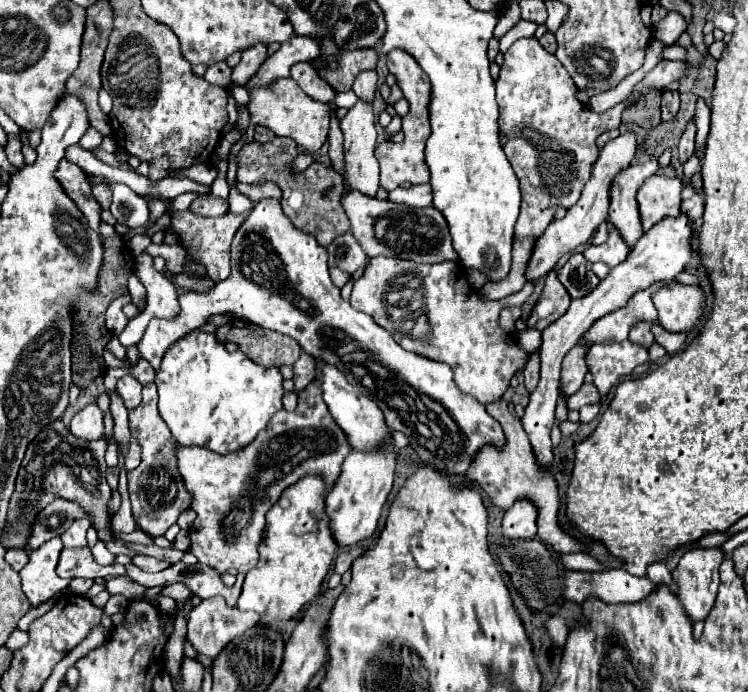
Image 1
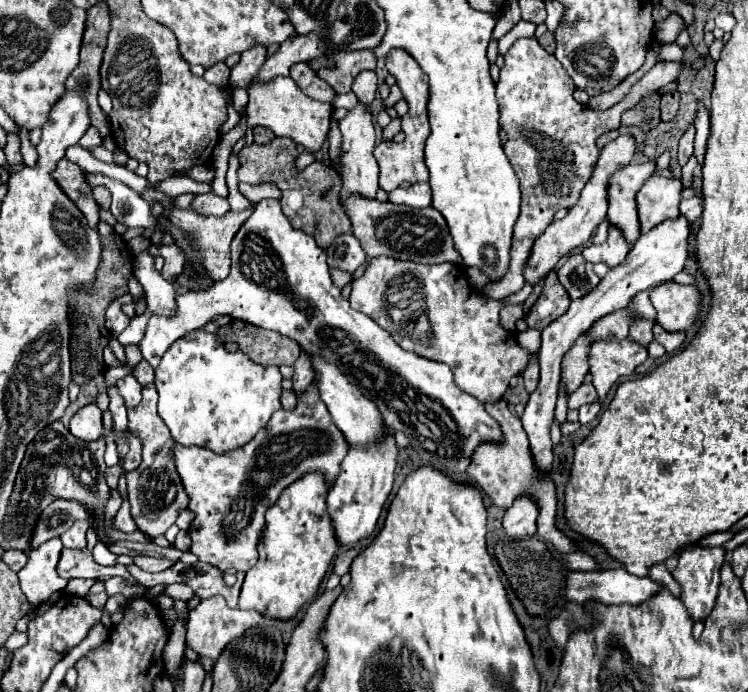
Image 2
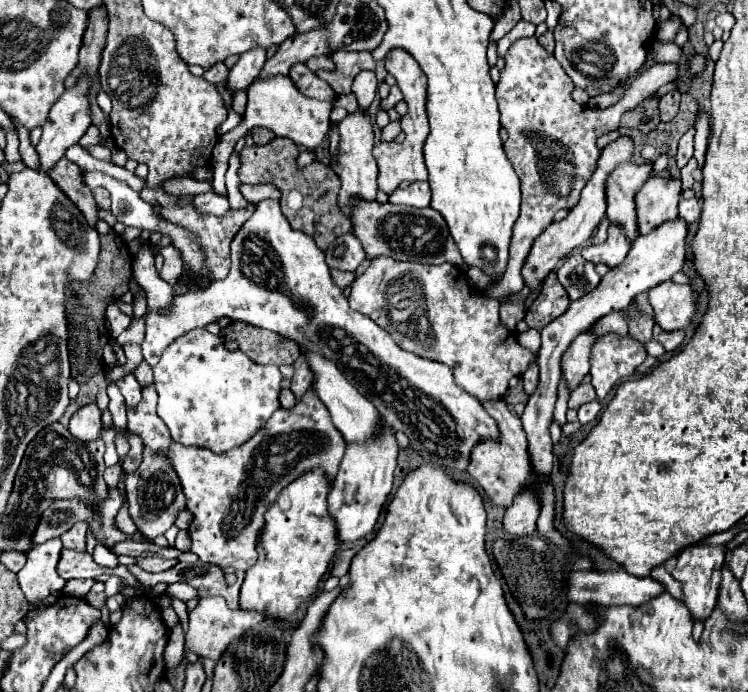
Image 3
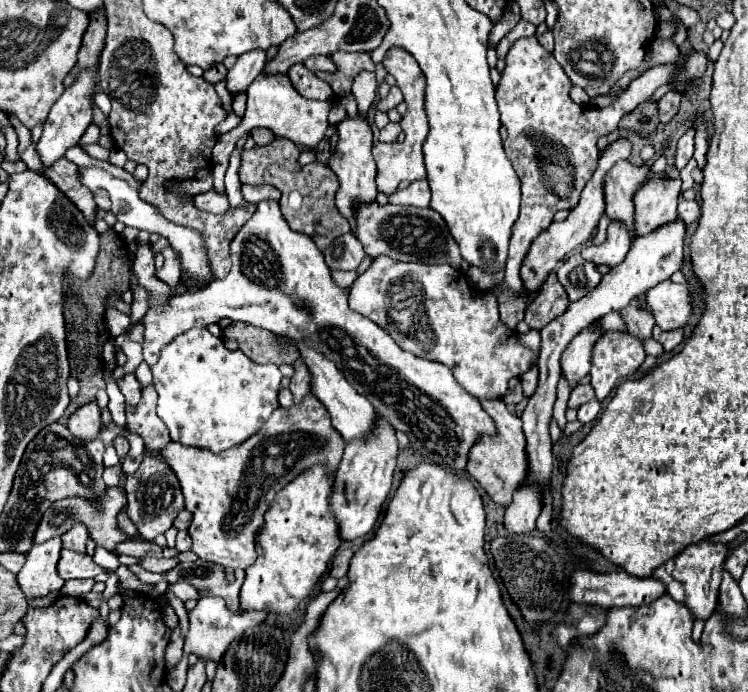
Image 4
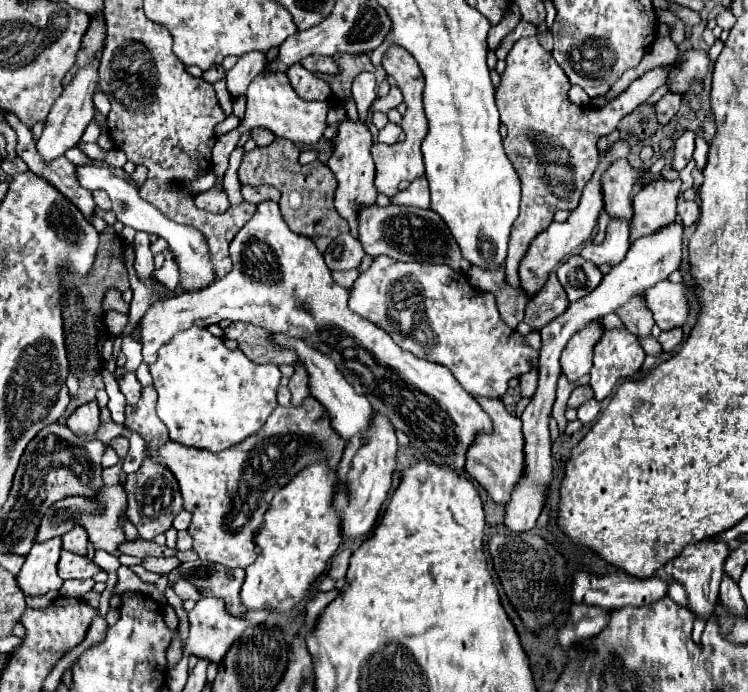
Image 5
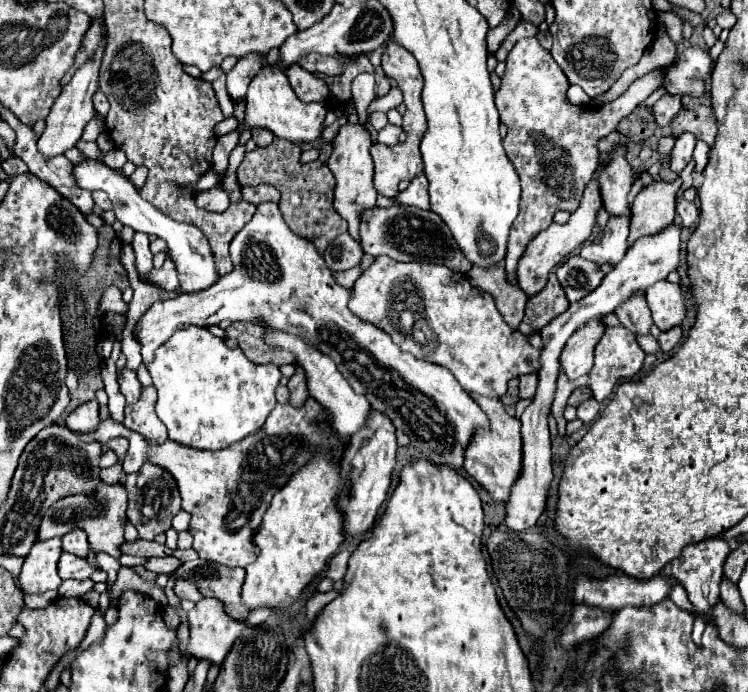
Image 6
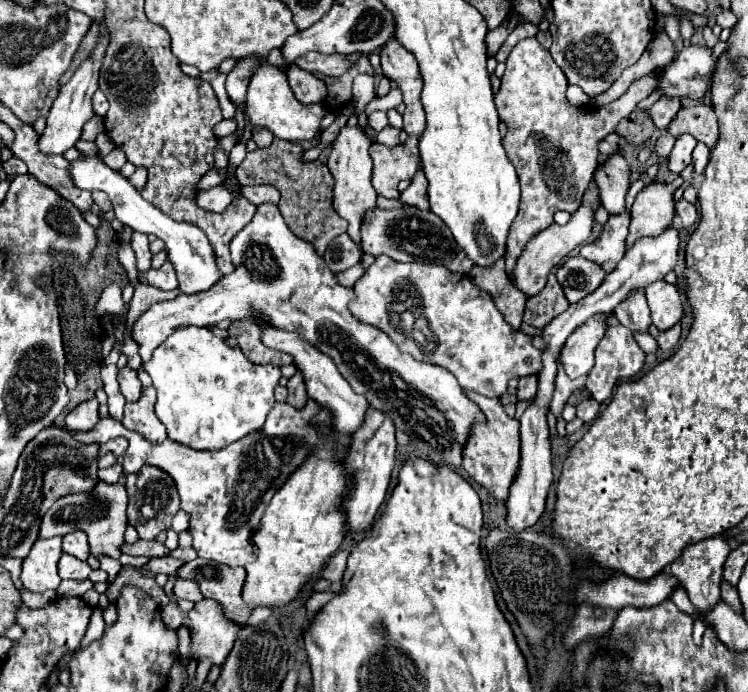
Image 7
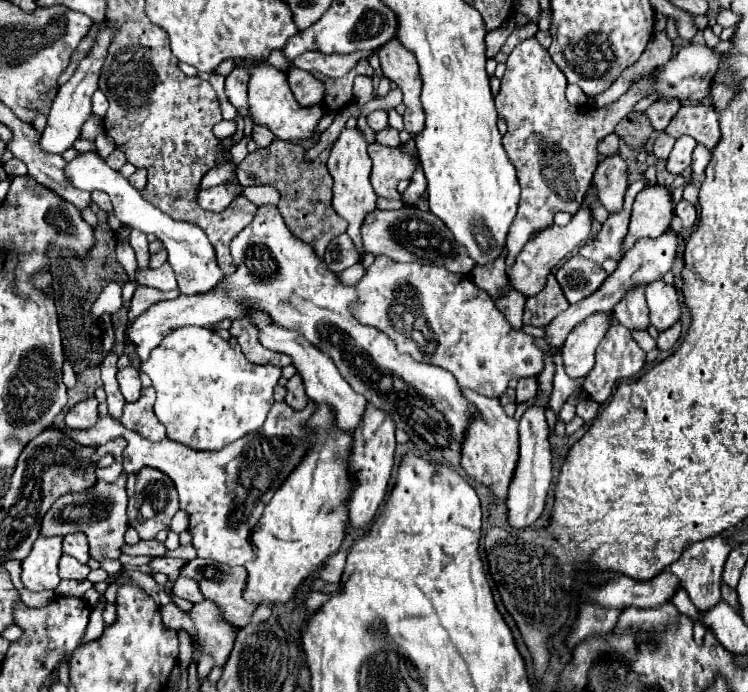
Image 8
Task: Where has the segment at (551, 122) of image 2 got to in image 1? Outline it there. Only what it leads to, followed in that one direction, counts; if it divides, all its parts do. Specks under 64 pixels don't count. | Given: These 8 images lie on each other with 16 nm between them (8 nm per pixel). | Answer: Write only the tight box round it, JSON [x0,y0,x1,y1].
[480,38,686,300]

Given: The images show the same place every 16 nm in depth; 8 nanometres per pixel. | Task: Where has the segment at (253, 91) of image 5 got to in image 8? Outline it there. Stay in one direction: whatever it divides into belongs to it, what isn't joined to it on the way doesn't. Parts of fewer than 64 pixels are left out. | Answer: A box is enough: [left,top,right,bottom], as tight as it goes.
[248,62,324,142]

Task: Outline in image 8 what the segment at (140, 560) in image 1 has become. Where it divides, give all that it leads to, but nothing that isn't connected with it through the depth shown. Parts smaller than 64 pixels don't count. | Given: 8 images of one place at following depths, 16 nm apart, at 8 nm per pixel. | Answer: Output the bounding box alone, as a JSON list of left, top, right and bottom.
[150,558,186,580]

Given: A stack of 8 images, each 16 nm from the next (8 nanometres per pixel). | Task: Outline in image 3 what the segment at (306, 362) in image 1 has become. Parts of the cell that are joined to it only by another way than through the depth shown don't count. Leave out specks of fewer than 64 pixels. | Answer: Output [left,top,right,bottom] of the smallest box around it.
[290,356,312,402]

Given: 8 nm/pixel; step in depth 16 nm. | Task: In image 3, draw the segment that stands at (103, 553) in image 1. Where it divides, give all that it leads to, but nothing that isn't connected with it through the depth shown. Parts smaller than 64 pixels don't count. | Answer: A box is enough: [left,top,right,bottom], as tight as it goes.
[92,544,119,568]

